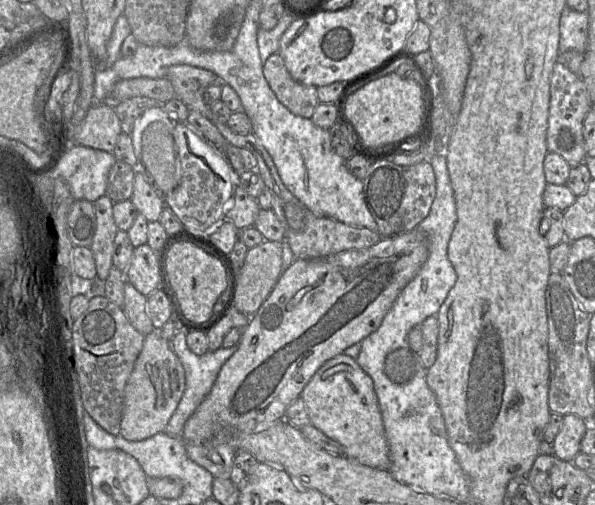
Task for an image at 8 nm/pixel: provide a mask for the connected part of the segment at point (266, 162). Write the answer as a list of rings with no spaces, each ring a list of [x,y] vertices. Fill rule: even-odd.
[[[218,123],[218,130],[230,144],[248,149],[257,159],[258,171],[272,194],[272,210],[284,227],[283,240],[289,243],[295,259],[312,259],[350,249],[368,248],[380,241],[382,237],[378,232],[365,227],[353,227],[329,217],[319,217],[311,212],[284,185],[272,157],[254,133],[246,135],[235,133],[226,123],[223,125]]]

